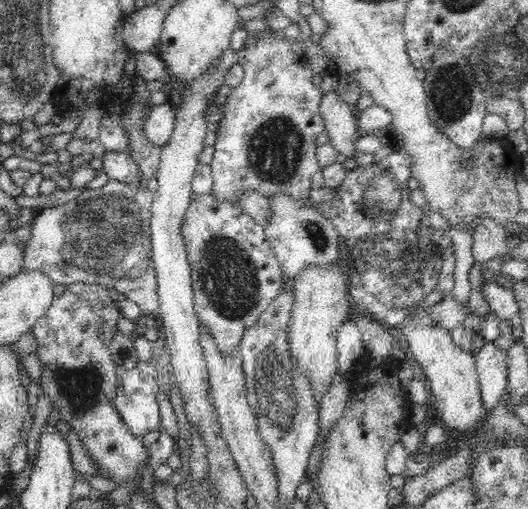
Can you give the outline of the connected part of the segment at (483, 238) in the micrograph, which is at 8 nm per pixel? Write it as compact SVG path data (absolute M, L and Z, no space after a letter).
M482 215L475 220L471 237L475 262L488 262L510 251L506 245L506 228L488 215Z

